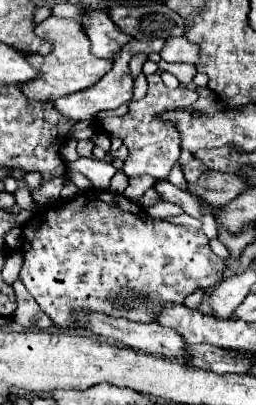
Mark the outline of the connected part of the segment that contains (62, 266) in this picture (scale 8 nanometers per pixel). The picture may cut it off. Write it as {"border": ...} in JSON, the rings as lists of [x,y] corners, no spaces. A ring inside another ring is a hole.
{"border":[[[81,191],[71,201],[35,211],[23,225],[23,269],[21,281],[39,307],[59,329],[75,329],[79,313],[103,313],[137,323],[153,323],[167,303],[183,303],[197,289],[209,289],[223,279],[225,261],[217,257],[201,229],[173,225],[149,217],[143,209],[127,205],[123,197],[105,191]]]}

